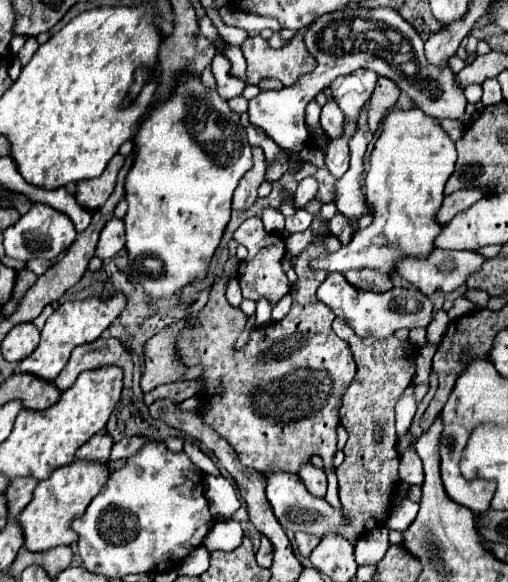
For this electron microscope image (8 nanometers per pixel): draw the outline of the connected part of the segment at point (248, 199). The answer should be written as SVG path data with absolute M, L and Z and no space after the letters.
M253 146L253 166L239 180L239 186L237 186L235 196L233 196L233 208L245 210L245 208L249 208L255 202L257 188L263 182L265 170L267 170L267 162L265 162L263 148L261 146Z

